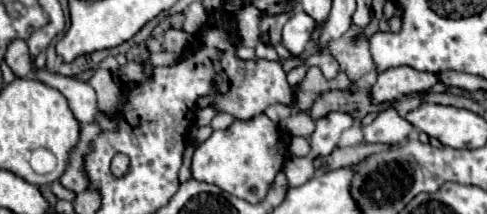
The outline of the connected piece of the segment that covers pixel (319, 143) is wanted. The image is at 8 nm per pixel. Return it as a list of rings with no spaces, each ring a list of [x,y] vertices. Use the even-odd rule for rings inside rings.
[[[330,112],[326,118],[316,120],[316,128],[308,142],[316,156],[328,156],[340,140],[340,134],[354,124],[354,118],[344,112]]]

